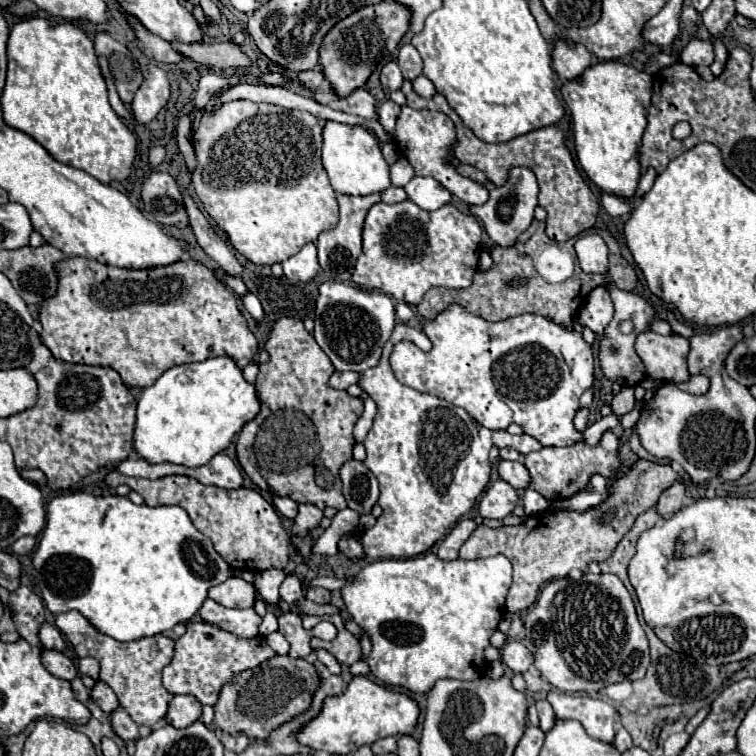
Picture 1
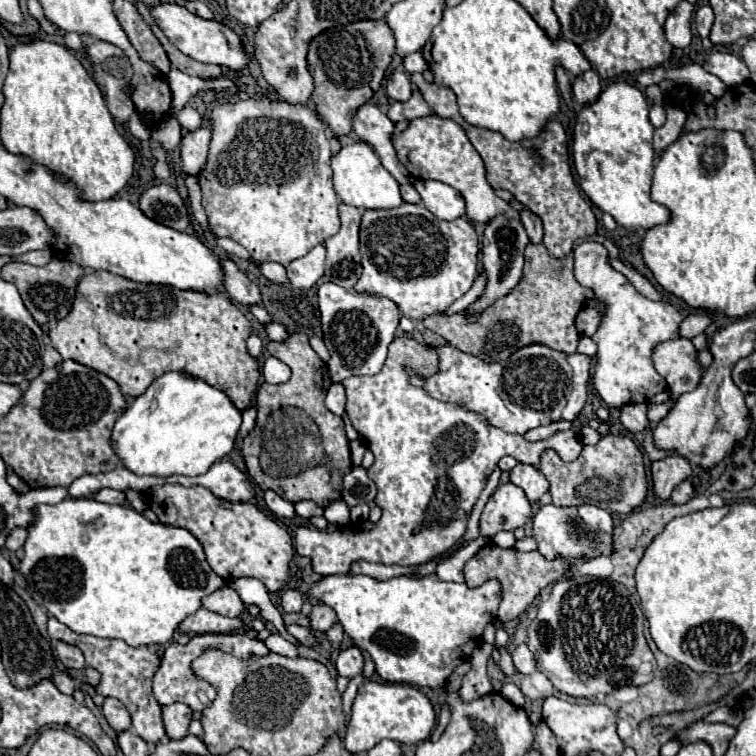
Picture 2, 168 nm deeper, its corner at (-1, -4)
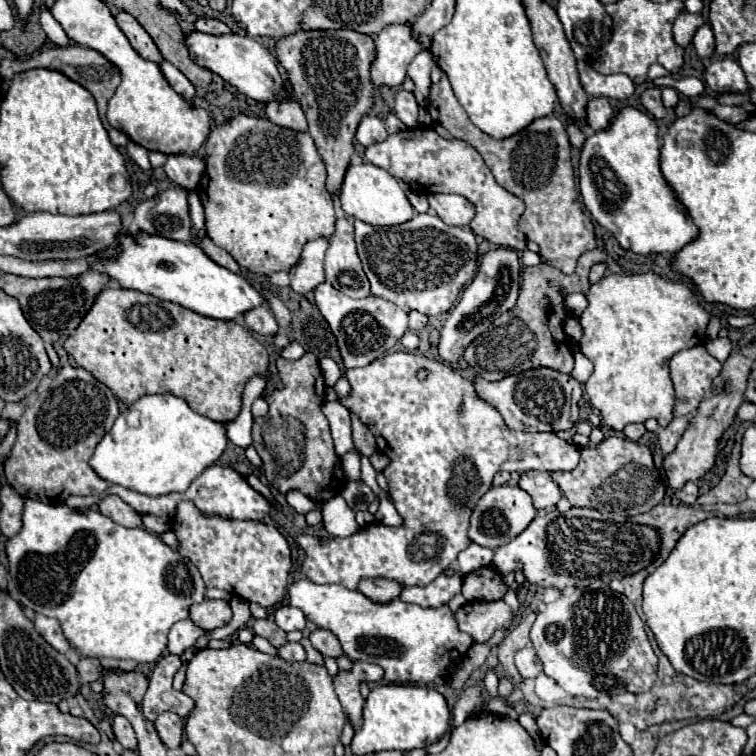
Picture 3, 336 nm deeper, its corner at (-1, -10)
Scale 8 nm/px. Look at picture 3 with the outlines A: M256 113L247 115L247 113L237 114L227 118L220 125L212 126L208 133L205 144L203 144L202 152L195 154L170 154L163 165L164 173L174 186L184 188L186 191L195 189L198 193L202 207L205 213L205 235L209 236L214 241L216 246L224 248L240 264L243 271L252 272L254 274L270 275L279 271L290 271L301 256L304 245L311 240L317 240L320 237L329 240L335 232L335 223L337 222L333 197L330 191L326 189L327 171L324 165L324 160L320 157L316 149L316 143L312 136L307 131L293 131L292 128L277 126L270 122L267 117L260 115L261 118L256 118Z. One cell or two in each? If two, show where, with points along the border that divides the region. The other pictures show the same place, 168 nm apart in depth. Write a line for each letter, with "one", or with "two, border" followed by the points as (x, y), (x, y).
A: two, border (202, 152), (205, 165), (195, 188)

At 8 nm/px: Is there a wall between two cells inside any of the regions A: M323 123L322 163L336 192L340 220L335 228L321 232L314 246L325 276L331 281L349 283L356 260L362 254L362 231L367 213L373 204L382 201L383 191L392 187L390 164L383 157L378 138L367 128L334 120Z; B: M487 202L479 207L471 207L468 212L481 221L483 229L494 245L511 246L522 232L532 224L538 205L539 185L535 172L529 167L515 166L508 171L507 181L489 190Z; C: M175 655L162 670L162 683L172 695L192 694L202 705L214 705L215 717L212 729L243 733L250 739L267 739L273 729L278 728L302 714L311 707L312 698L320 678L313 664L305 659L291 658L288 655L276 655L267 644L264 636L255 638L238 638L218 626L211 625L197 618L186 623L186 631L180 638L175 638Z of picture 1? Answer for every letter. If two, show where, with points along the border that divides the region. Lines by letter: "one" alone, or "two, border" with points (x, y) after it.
A: two, border (336, 193), (347, 193), (350, 195), (364, 195), (375, 191), (381, 193)
B: one
C: two, border (276, 655), (253, 668), (239, 671), (220, 690), (218, 700), (213, 704)

